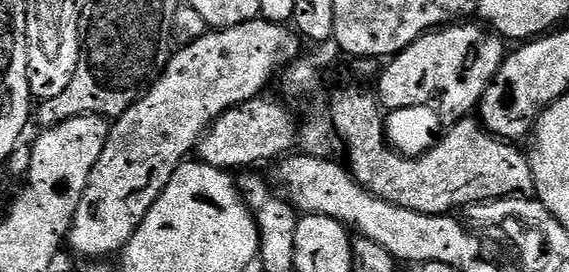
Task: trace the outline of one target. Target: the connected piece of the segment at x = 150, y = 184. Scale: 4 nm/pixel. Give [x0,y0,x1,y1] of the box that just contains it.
[67,18,302,256]

